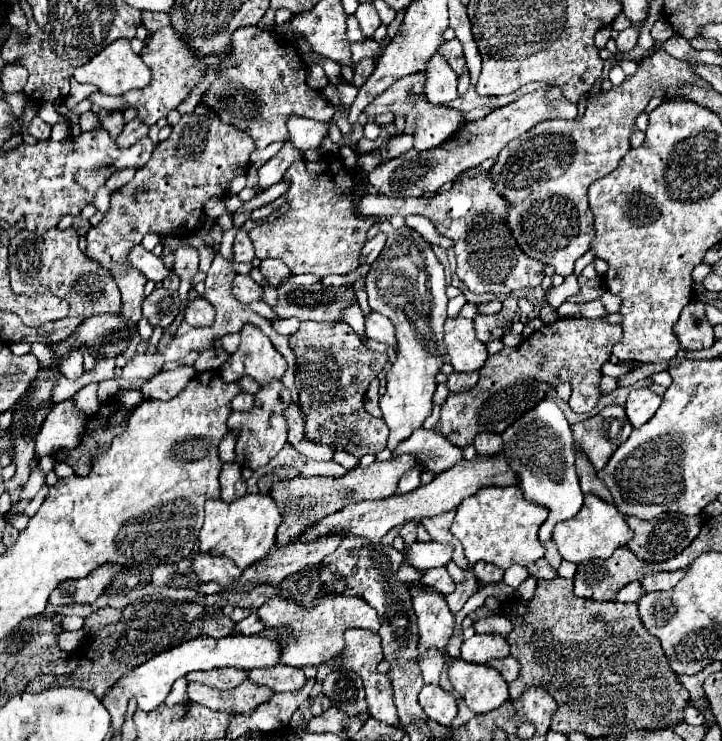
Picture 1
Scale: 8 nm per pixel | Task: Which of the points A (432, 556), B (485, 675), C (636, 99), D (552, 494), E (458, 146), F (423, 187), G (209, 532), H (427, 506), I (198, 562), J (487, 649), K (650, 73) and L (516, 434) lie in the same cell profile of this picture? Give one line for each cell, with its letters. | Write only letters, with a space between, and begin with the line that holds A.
A
B
C K
D L
E F
G
H
I
J

